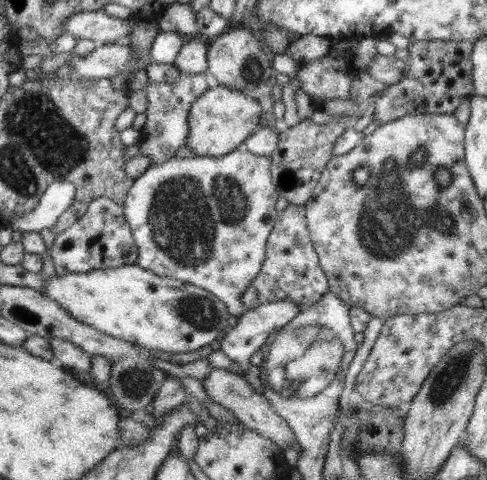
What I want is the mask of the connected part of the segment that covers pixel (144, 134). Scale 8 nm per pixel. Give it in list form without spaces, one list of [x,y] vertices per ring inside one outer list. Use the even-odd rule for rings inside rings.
[[[179,70],[179,75],[170,82],[153,83],[148,81],[143,88],[146,92],[146,126],[141,129],[138,142],[140,145],[139,154],[148,156],[151,160],[150,165],[164,164],[167,160],[174,157],[174,152],[178,148],[186,145],[188,136],[188,112],[192,103],[206,92],[208,83],[206,75],[186,74]]]

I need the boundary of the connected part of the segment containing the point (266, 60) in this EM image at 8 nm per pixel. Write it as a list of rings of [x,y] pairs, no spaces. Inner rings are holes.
[[[231,27],[230,30],[208,41],[207,72],[213,74],[220,85],[238,89],[253,89],[260,82],[271,81],[276,70],[271,65],[271,56],[262,46],[253,31],[244,27]]]

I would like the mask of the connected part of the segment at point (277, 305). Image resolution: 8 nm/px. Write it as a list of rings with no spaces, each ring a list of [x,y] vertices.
[[[277,300],[248,309],[244,314],[236,317],[236,323],[230,327],[224,336],[220,338],[221,351],[238,363],[244,376],[248,375],[250,356],[272,338],[273,335],[286,326],[301,311],[299,304],[287,300]]]

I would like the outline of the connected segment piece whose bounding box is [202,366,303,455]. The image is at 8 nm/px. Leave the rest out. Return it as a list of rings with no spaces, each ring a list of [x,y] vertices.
[[[211,366],[211,370],[206,374],[202,386],[204,386],[209,398],[232,411],[235,418],[246,428],[255,430],[259,435],[273,440],[281,449],[283,446],[294,447],[301,455],[303,450],[299,445],[299,440],[295,437],[288,423],[273,409],[273,406],[266,400],[263,393],[258,393],[244,376]]]

